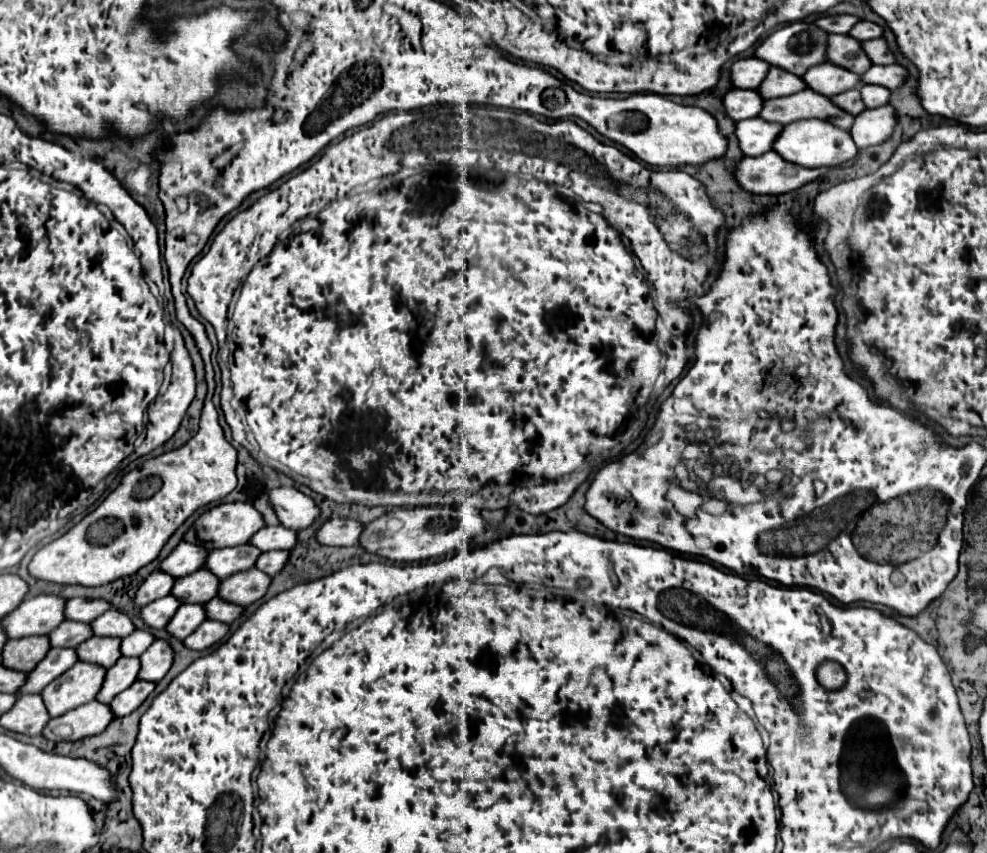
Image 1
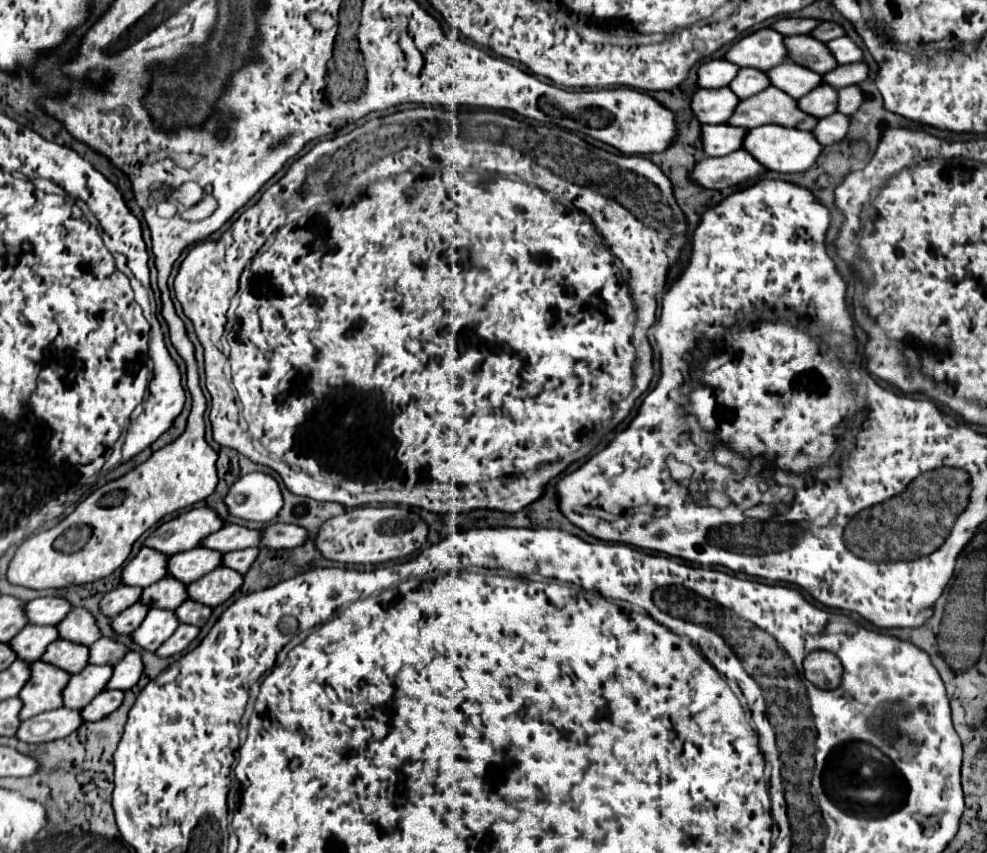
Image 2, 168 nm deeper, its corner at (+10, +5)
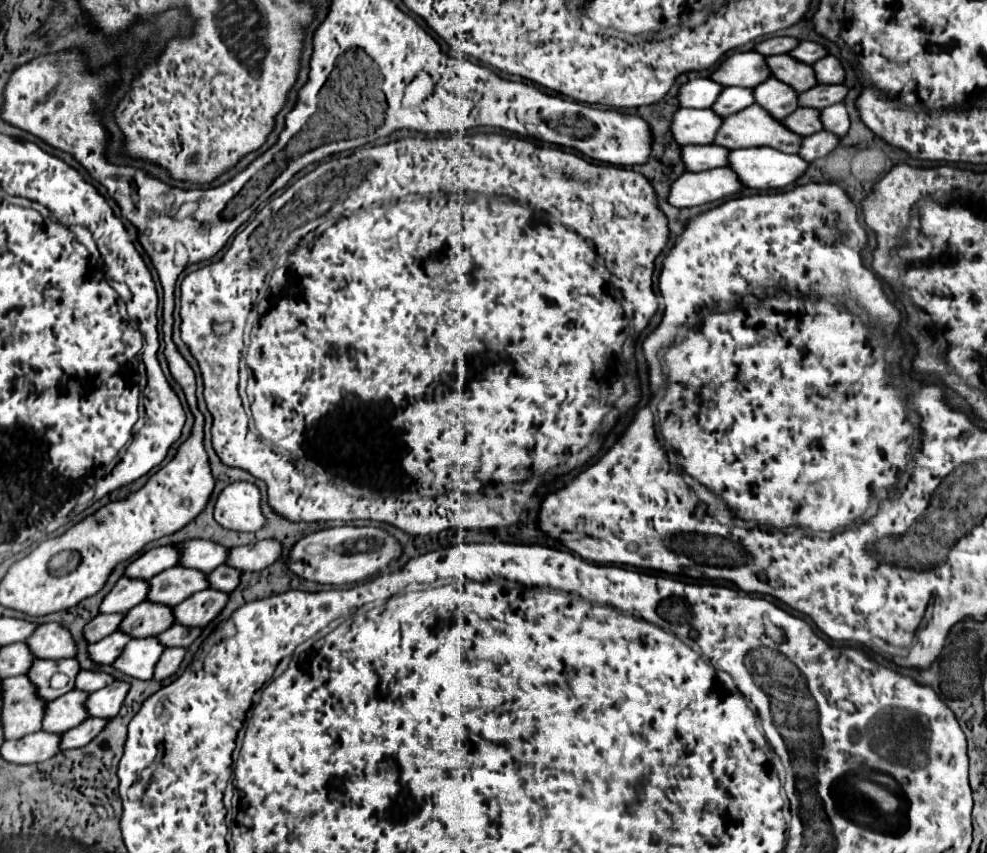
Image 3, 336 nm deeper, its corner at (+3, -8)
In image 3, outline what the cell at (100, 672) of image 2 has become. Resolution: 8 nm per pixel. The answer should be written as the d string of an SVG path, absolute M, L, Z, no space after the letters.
M71 690L51 702L47 702L47 712L43 712L43 732L67 732L87 720L87 712L83 712L87 692Z

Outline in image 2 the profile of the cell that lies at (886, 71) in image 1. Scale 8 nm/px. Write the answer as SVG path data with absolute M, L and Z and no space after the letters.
M848 63L848 65L840 65L836 67L834 71L826 73L824 75L824 83L836 87L836 89L842 89L842 87L848 87L848 85L858 85L862 83L870 73L870 67L866 63Z

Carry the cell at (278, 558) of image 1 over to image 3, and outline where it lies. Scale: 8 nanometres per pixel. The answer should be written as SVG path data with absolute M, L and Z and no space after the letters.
M221 564L219 568L215 568L213 572L207 574L207 582L209 582L209 588L229 594L239 584L239 576L241 576L241 572L237 572L235 568L231 568L227 564Z

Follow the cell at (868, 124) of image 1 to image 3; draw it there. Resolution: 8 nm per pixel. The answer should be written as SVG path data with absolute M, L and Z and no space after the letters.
M821 130L813 136L803 138L803 148L799 150L799 156L803 156L803 160L807 160L807 162L813 162L821 156L827 156L837 144L839 144L839 136L835 136L827 130Z

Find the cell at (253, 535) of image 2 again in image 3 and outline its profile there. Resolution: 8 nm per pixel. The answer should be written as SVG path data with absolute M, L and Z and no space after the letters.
M185 540L175 544L179 550L179 566L195 568L201 572L211 572L227 560L227 548L211 540Z

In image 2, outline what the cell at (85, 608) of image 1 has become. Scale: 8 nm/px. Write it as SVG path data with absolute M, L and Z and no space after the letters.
M40 597L26 603L26 613L34 625L58 625L72 609L72 603L64 597Z

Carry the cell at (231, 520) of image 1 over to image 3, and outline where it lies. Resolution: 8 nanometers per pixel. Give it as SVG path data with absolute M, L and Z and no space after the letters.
M173 546L153 548L153 550L147 550L145 554L141 554L137 560L133 560L125 568L125 576L139 578L139 580L151 580L159 572L173 568L177 562L179 562L179 552L175 552Z

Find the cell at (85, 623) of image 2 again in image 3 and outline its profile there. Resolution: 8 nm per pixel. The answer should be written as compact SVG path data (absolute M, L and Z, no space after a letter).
M59 624L37 626L35 632L25 640L25 644L31 648L31 654L35 658L75 658L77 652L71 634Z

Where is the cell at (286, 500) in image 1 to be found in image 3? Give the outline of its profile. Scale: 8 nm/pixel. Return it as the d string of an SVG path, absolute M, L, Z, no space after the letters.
M233 482L217 496L213 518L227 530L257 532L265 518L259 508L259 488L251 482Z

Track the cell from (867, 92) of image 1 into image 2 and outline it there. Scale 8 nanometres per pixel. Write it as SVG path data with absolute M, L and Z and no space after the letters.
M858 85L852 87L844 87L838 91L838 111L844 115L852 115L864 101L864 93Z

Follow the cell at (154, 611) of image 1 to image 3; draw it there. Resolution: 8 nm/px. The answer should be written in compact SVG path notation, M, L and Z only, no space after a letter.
M115 632L115 634L107 636L105 640L99 640L99 642L95 642L95 644L89 644L89 646L87 646L87 654L89 654L89 658L91 658L97 666L109 666L109 664L113 664L113 662L119 658L119 654L123 652L123 648L125 648L125 644L127 644L129 640L131 640L131 638L129 638L127 634Z

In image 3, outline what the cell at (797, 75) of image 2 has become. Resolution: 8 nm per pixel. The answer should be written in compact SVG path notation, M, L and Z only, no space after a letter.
M767 78L763 84L753 88L755 104L767 110L775 120L787 118L793 110L797 110L797 92L787 84Z

